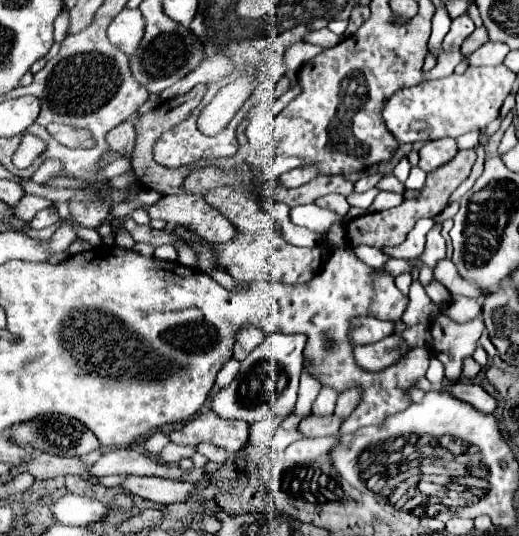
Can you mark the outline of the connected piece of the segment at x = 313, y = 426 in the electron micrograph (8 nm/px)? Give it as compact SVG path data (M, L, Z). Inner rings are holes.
M310 415L308 419L304 419L298 429L306 435L306 437L328 437L328 435L336 435L338 429L342 427L342 419L338 419L338 415L326 415L326 417L318 417L318 415Z

